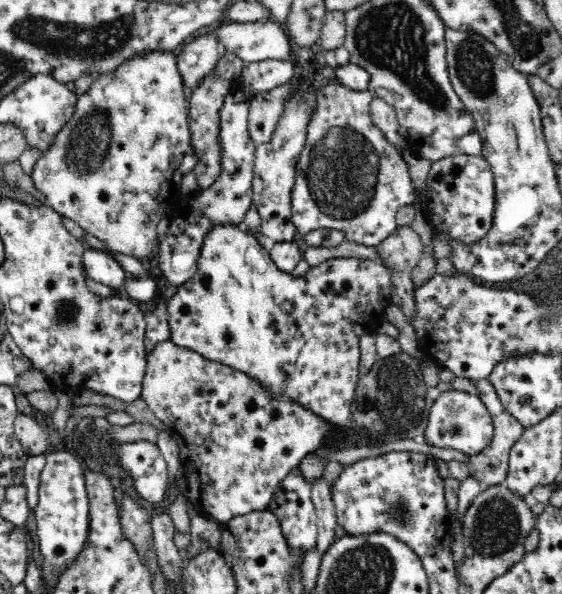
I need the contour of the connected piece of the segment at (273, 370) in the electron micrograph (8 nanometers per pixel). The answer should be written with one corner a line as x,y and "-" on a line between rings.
218,225
212,227
211,231
205,234
201,253
196,265
195,274
178,287
177,292
169,298
165,311
167,311
171,336
169,341
183,348
191,349
203,357
203,359
226,364
235,370
247,373
251,378
256,378
263,386
272,390
276,396
288,398
298,402
301,406
312,410
320,418
324,418
331,424
342,425
342,430
351,430
356,424
351,419
351,404
353,394
359,376
359,340
364,335
376,335
377,329
386,321
386,308
392,303
391,294
392,280
390,271
384,264
376,260
358,260
358,258
343,258
327,260
310,270
300,278
291,277
291,273
285,273
276,268
274,261
270,258
270,252
259,245
259,242
252,234
245,232
244,228
237,225

